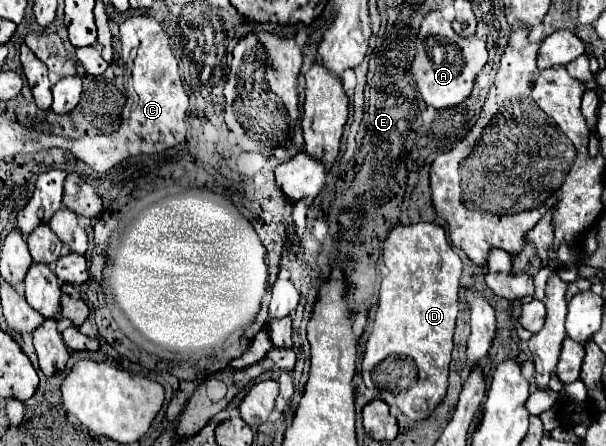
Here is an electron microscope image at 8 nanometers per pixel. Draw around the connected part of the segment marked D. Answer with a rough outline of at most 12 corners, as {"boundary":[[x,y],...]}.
{"boundary":[[399,225],[363,383],[409,419],[447,391],[461,259]]}

